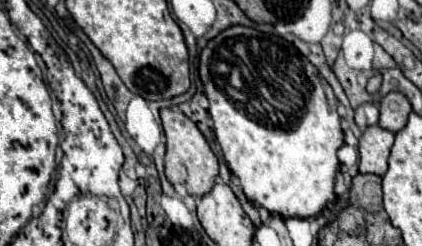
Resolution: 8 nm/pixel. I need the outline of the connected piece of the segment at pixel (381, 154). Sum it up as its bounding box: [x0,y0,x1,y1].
[358,126,394,176]

